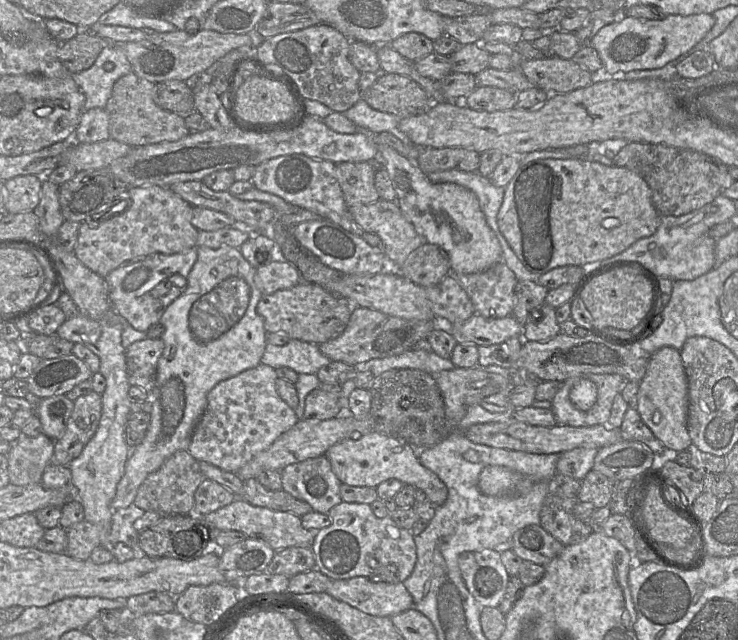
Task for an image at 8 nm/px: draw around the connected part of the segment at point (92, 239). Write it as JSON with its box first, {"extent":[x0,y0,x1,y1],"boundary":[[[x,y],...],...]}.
{"extent":[73,185,199,278],"boundary":[[[157,185],[128,187],[127,195],[131,199],[131,206],[125,213],[115,216],[97,227],[80,223],[79,235],[73,252],[90,270],[105,278],[112,270],[153,254],[176,254],[198,246],[199,230],[191,223],[193,206],[168,187]]]}

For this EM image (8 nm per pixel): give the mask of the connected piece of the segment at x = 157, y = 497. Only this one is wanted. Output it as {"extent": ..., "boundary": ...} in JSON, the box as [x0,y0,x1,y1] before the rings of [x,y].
{"extent":[134,450,206,515],"boundary":[[[179,450],[171,455],[155,472],[149,474],[140,485],[134,504],[144,511],[156,511],[161,515],[191,514],[194,511],[194,494],[206,479],[197,461],[187,450]]]}

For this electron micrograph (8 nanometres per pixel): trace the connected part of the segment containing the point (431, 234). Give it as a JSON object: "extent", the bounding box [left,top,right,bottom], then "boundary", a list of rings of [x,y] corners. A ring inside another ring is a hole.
{"extent":[373,144,502,275],"boundary":[[[378,144],[378,159],[373,162],[384,168],[397,193],[396,203],[426,243],[439,246],[449,258],[453,275],[482,272],[502,261],[502,249],[487,223],[477,196],[455,183],[434,183],[412,160],[395,149]]]}

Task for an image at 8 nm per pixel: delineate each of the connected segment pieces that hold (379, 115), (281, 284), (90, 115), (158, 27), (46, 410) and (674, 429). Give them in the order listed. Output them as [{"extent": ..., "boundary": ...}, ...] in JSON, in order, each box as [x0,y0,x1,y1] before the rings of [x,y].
[{"extent":[344,98,413,145],"boundary":[[[363,98],[346,110],[344,115],[358,127],[359,131],[372,134],[387,132],[401,140],[404,145],[413,144],[408,136],[399,129],[398,117],[373,109]]]},{"extent":[255,261,302,295],"boundary":[[[271,261],[255,268],[255,272],[256,285],[263,295],[288,289],[302,282],[298,270],[288,261]]]},{"extent":[71,108,110,143],"boundary":[[[92,108],[82,114],[71,140],[73,143],[95,143],[109,138],[110,121],[108,113],[105,108]]]},{"extent":[98,1,175,33],"boundary":[[[121,1],[111,10],[104,13],[98,20],[102,25],[133,27],[138,29],[152,29],[159,33],[174,32],[175,25],[159,17],[148,17],[130,8]]]},{"extent":[35,395,74,441],"boundary":[[[56,395],[39,400],[35,414],[39,417],[43,433],[54,441],[59,440],[73,412],[74,401],[66,395]]]},{"extent":[636,347,691,452],"boundary":[[[662,347],[650,355],[644,377],[639,382],[636,410],[664,447],[677,452],[691,444],[687,430],[688,384],[680,352],[673,347]]]}]

